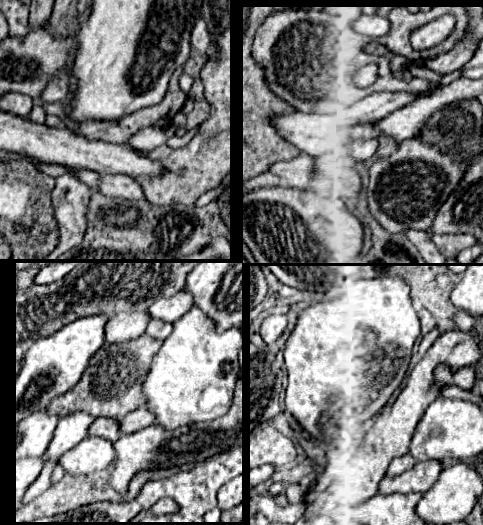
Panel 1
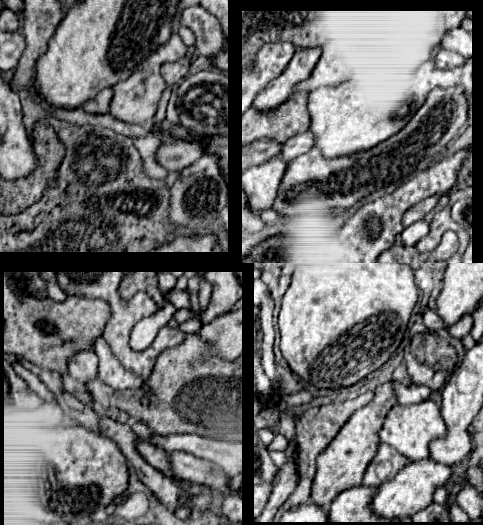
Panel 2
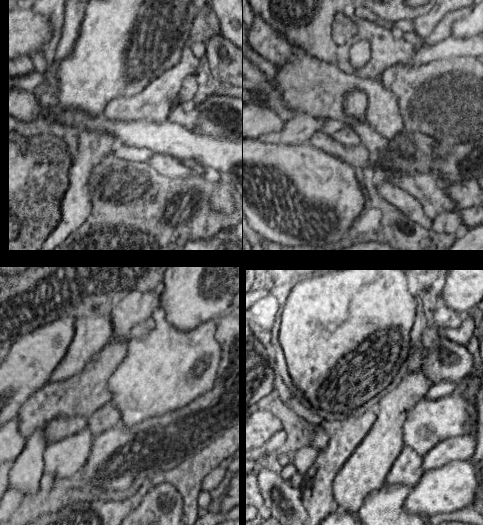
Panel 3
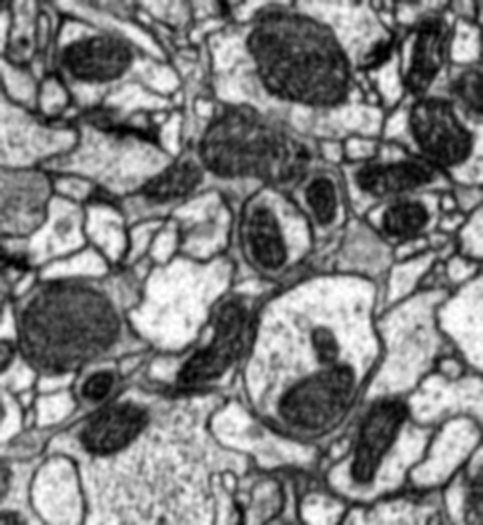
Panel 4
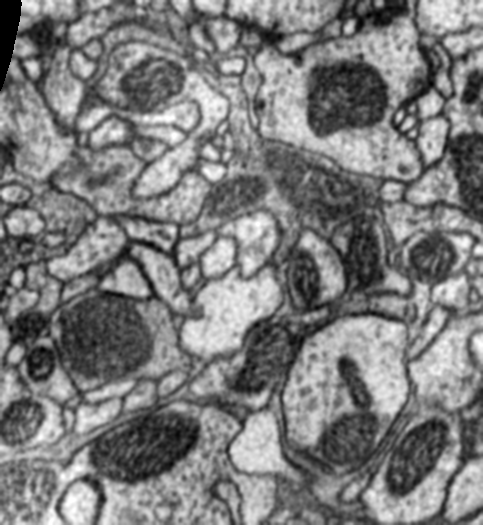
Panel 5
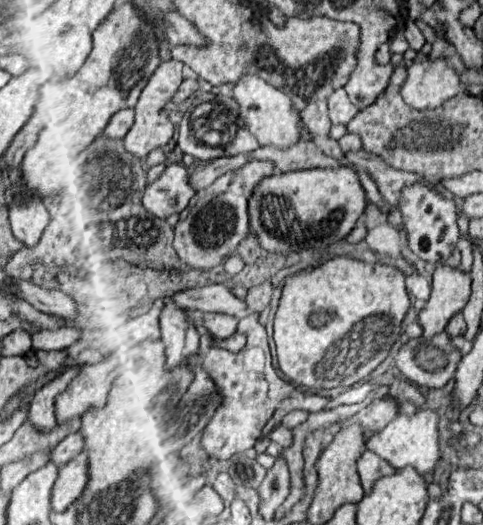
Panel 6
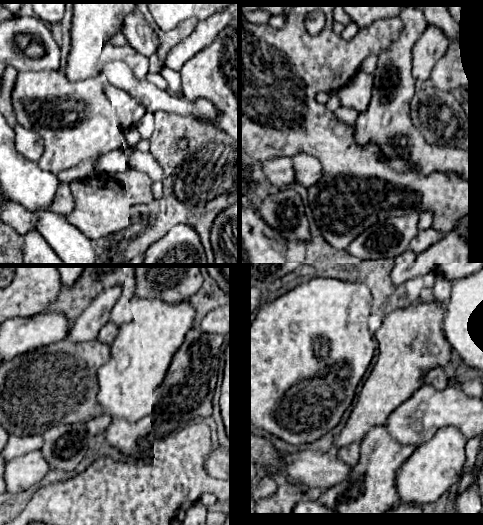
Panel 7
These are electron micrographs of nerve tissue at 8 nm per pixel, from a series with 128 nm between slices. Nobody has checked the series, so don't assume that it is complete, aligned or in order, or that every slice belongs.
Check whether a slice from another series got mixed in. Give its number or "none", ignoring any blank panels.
none

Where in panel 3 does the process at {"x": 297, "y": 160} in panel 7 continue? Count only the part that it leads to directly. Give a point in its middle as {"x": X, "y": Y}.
{"x": 356, "y": 107}

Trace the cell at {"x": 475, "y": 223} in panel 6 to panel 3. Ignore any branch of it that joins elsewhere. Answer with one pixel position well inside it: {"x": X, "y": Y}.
{"x": 475, "y": 216}

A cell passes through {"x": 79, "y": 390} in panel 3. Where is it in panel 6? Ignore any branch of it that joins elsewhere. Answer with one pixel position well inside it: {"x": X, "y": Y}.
{"x": 27, "y": 440}

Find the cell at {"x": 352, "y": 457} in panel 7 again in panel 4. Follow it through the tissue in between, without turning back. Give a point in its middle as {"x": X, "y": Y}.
{"x": 338, "y": 450}

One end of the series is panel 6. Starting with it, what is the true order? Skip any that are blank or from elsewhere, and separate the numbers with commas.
6, 2, 3, 1, 7, 4, 5

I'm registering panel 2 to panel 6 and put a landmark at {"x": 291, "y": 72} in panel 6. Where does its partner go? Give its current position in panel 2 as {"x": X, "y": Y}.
{"x": 65, "y": 333}

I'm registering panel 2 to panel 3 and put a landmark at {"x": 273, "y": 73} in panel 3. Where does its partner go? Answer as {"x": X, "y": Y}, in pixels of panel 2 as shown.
{"x": 48, "y": 353}

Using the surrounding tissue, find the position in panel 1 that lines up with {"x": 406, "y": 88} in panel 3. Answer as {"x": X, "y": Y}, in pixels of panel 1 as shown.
{"x": 411, "y": 119}

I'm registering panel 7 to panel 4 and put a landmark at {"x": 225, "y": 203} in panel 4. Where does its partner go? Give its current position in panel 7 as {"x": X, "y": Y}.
{"x": 202, "y": 234}

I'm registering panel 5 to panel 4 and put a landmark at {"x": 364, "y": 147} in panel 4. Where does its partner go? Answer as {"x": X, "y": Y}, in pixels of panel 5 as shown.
{"x": 407, "y": 180}

